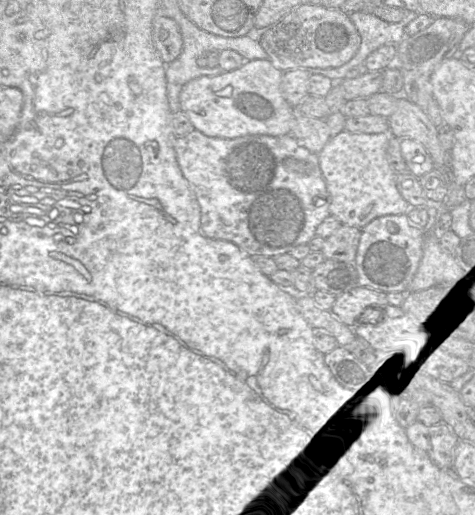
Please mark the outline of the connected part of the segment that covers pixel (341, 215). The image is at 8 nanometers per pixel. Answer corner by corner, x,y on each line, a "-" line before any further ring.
341,131
331,137
324,148
319,152
320,169
330,195
330,215
337,218
342,225
362,229
375,218
385,215
407,214
411,206
401,196
396,186
396,174
387,158
389,139
395,137
391,132
364,134

